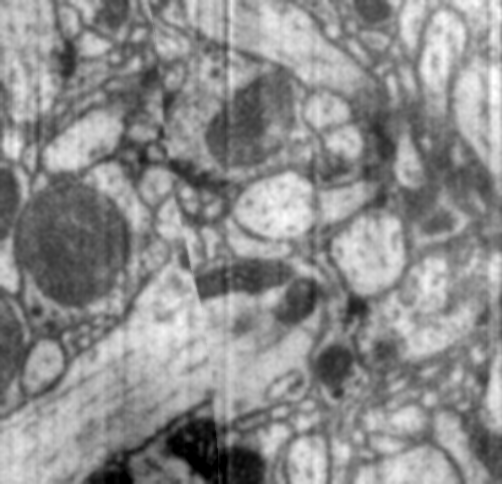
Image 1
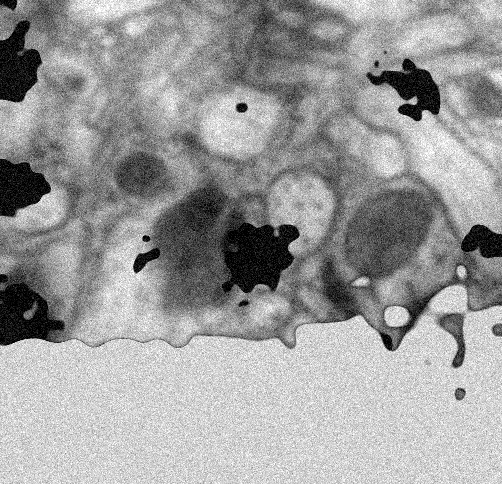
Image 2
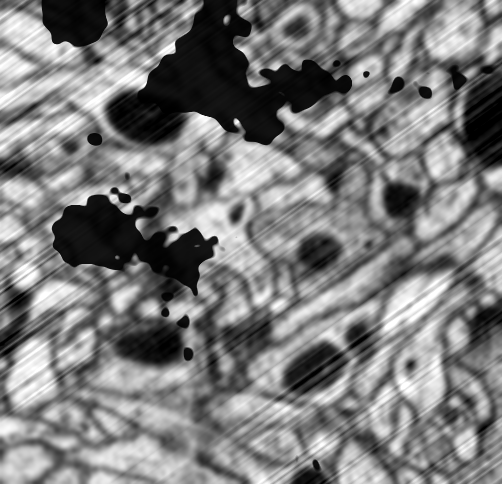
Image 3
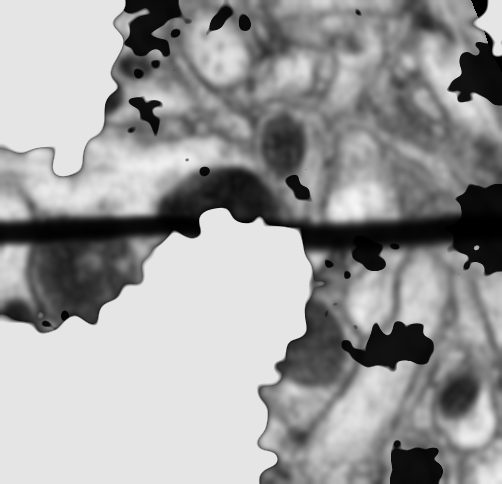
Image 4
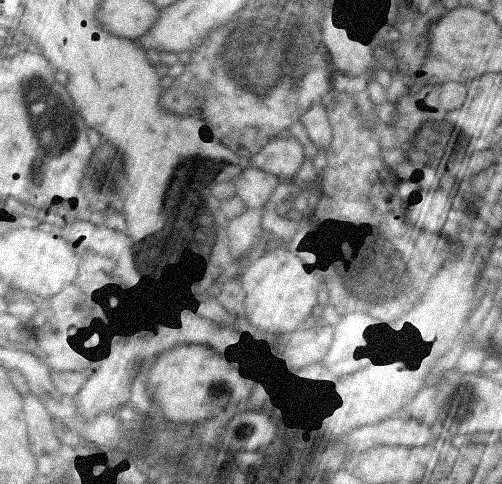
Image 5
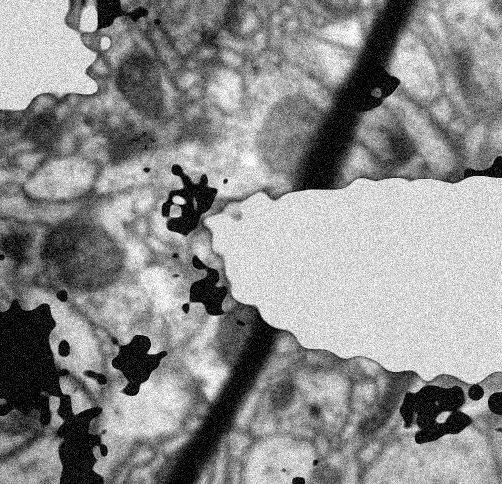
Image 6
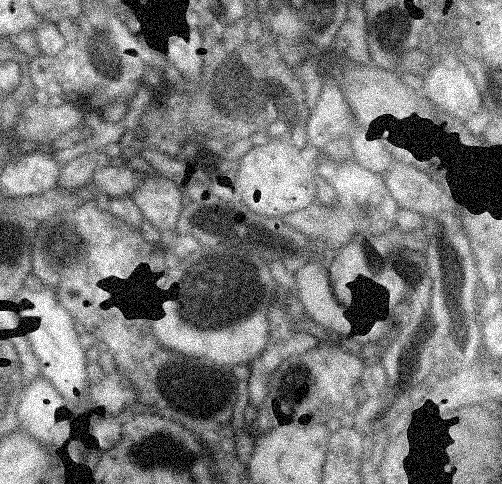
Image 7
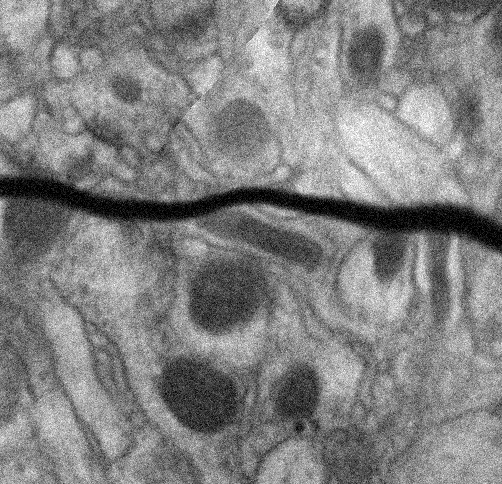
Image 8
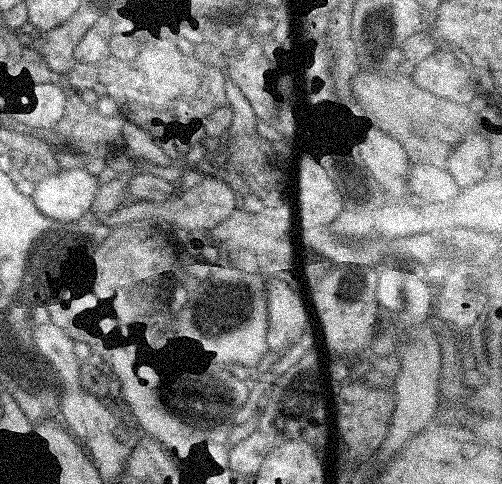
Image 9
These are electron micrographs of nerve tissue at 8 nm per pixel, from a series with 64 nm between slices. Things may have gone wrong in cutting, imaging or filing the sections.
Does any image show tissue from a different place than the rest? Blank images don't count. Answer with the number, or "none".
3

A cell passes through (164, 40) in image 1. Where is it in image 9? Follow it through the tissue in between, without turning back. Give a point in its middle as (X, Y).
(249, 71)

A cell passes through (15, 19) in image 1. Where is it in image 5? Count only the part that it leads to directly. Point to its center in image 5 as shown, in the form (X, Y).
(465, 41)

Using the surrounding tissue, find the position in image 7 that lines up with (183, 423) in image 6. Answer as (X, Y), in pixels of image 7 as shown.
(145, 409)

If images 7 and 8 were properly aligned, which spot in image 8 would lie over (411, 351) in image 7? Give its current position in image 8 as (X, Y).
(419, 357)

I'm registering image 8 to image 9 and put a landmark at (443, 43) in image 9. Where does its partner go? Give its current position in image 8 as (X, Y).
(426, 75)

